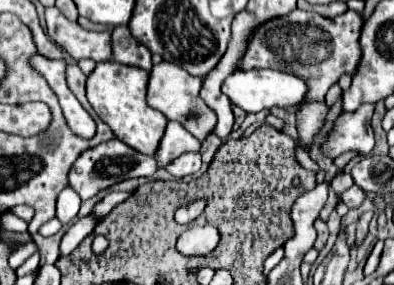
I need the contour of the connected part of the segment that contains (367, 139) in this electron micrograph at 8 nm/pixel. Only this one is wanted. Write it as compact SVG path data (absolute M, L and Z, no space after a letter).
M363 104L357 112L349 114L349 118L339 116L335 130L322 143L322 152L331 158L337 158L345 150L357 150L361 156L369 154L375 146L371 116L375 112L375 104Z

